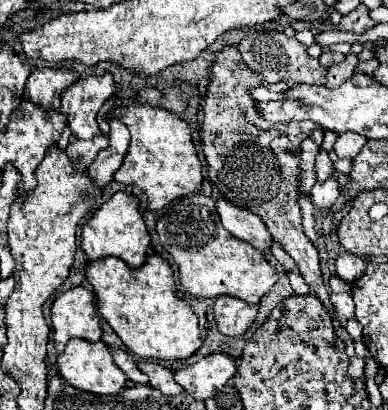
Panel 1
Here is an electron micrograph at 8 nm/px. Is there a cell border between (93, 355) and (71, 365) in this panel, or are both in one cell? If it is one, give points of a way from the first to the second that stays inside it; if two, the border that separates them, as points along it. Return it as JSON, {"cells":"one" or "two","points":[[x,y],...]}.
{"cells":"one","points":[[83,357]]}

